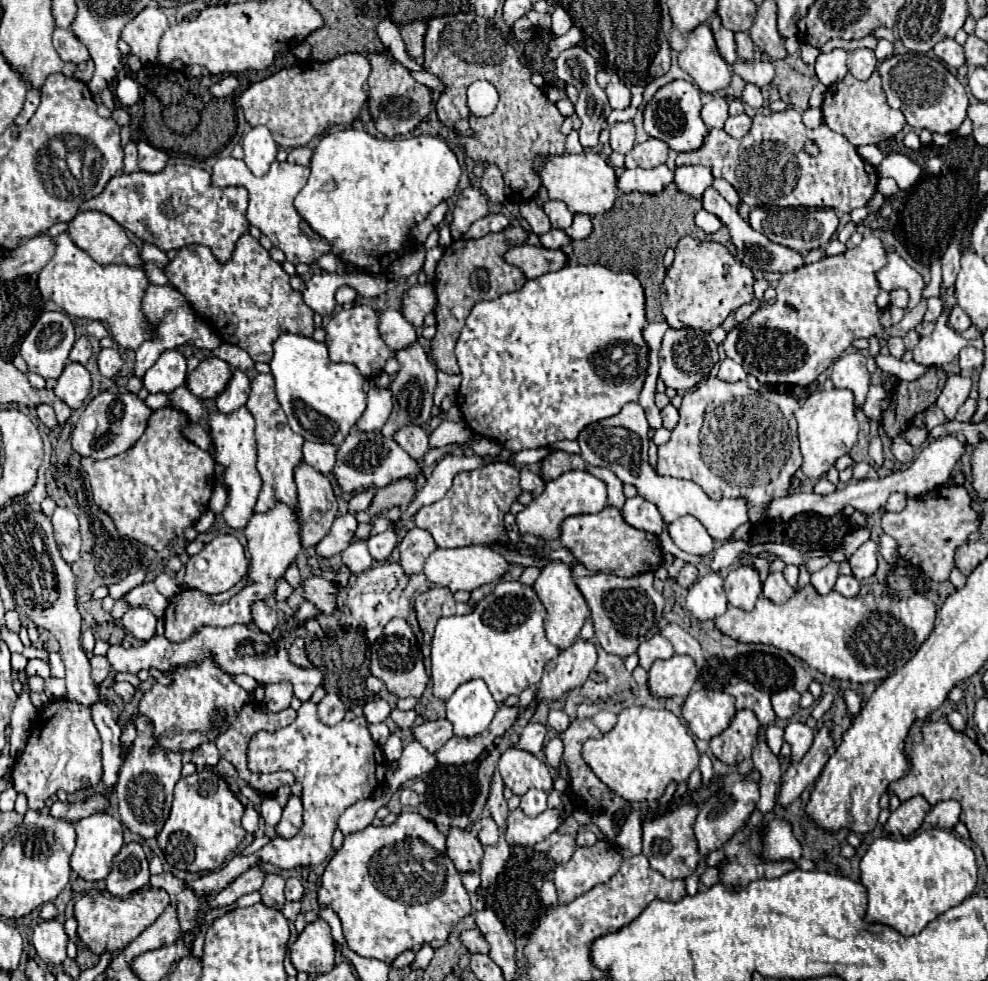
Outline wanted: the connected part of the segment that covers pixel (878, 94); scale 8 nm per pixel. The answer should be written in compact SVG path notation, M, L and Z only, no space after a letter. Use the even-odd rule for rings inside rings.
M875 70L873 76L867 82L861 82L847 74L843 80L827 88L825 100L823 100L823 120L833 130L843 134L851 144L863 146L863 144L879 144L887 138L893 138L897 132L903 130L905 120L903 112L893 110L887 104L885 92L881 88L881 76Z

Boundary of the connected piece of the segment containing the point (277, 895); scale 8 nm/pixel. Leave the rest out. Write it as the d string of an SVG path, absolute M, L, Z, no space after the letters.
M265 874L263 880L263 888L259 890L261 894L261 902L267 904L267 908L273 910L281 910L285 904L285 896L283 896L283 888L285 888L285 880L277 874Z

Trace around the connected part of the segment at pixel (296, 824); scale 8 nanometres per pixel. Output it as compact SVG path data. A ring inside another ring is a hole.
M291 796L289 804L283 808L283 816L281 816L279 824L275 826L277 836L281 836L281 838L293 838L299 832L299 828L303 826L303 818L301 816L303 816L301 798Z

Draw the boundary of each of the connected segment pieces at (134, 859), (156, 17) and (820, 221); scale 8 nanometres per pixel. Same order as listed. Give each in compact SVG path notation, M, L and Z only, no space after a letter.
M129 842L115 854L113 868L105 878L105 882L107 890L113 896L125 898L131 892L141 890L149 882L149 876L151 872L143 846L139 842Z
M147 6L141 10L123 30L121 38L131 46L131 52L143 62L157 62L159 40L167 30L169 22L161 8Z
M755 208L749 214L749 224L753 230L765 234L771 242L787 246L791 250L797 250L801 254L821 248L827 244L837 230L839 218L833 210L821 210L821 208Z

